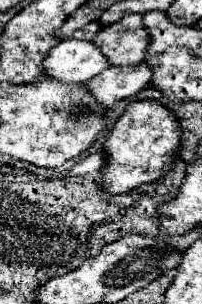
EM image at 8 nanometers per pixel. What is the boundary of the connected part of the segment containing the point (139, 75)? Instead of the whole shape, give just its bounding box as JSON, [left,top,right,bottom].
[86,62,152,106]

